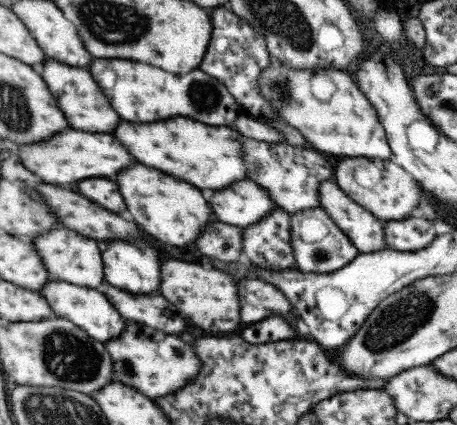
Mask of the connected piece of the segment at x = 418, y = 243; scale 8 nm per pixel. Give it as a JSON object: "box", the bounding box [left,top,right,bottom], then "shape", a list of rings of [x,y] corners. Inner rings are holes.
{"box":[384,218,439,253],"shape":[[[425,218],[384,221],[384,248],[412,253],[425,248],[439,234],[438,225]]]}

